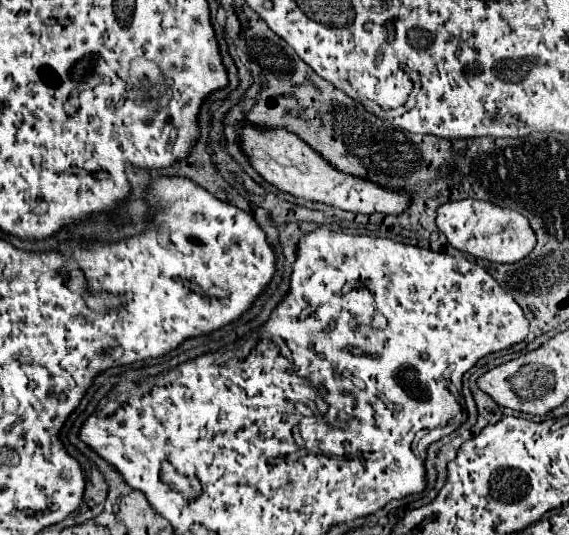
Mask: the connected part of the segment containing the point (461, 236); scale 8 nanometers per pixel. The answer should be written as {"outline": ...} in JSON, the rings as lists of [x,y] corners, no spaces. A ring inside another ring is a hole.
{"outline":[[[452,200],[436,210],[436,226],[448,242],[462,252],[490,262],[518,262],[528,256],[536,244],[534,230],[526,216],[516,210],[496,206],[486,200]]]}

